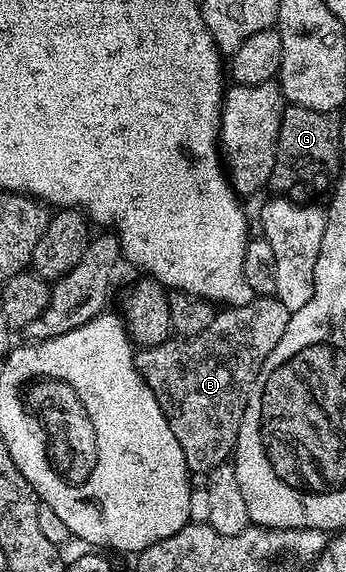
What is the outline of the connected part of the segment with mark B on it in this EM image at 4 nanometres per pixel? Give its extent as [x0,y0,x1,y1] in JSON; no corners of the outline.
[135,295,290,474]

